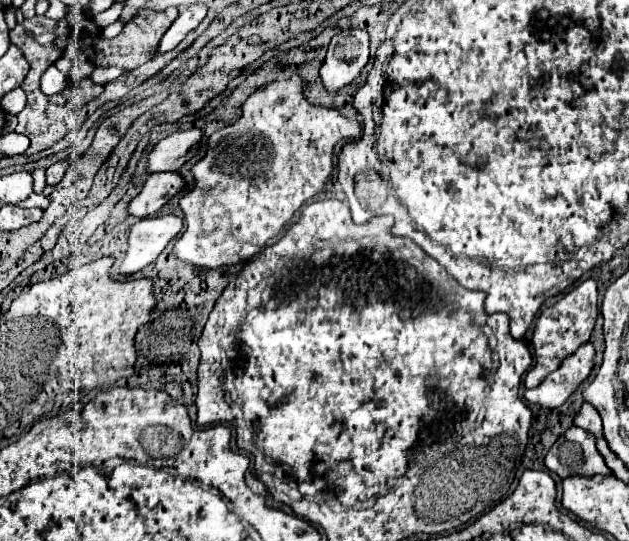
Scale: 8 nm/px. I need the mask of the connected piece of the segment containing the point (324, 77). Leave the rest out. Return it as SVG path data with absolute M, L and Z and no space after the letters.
M343 29L329 43L327 57L319 71L321 81L327 87L327 91L335 93L339 87L351 83L361 73L361 69L367 65L367 61L369 61L369 33L365 29Z

